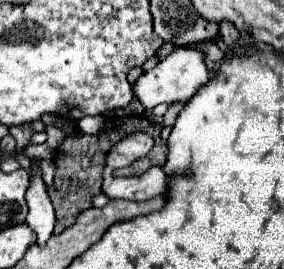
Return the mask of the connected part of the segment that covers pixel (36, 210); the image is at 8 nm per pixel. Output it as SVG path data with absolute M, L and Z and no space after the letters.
M33 167L31 175L33 175L33 187L29 189L29 195L27 195L27 205L29 205L27 225L35 231L37 245L43 247L49 241L51 233L53 233L55 211L53 211L53 205L51 205L51 201L47 197L41 173Z

